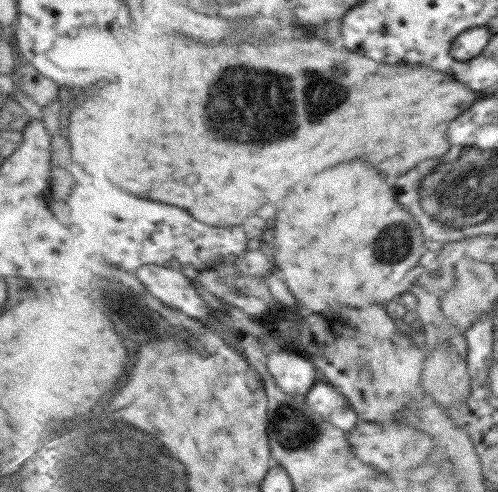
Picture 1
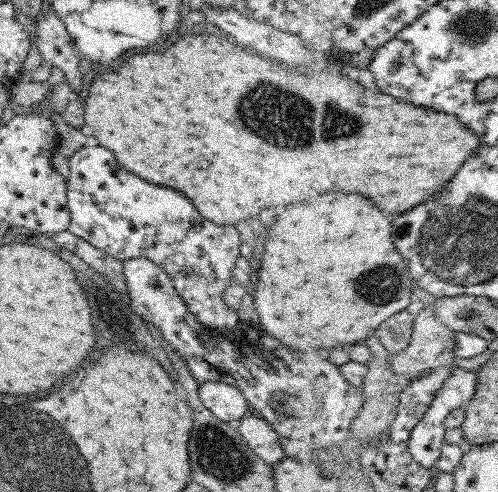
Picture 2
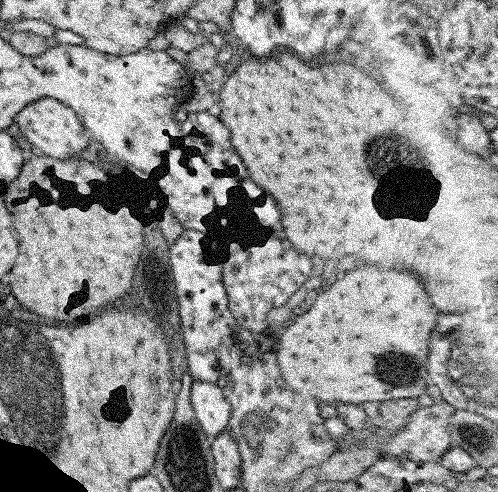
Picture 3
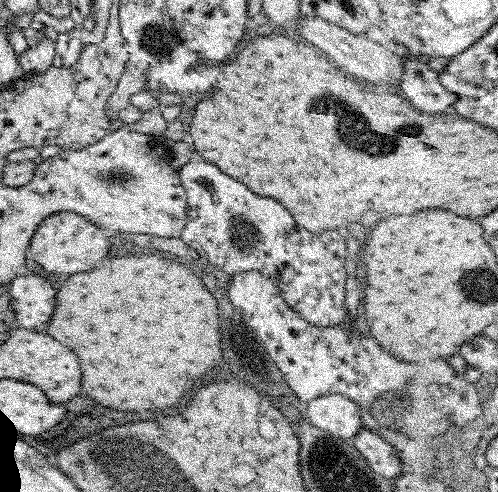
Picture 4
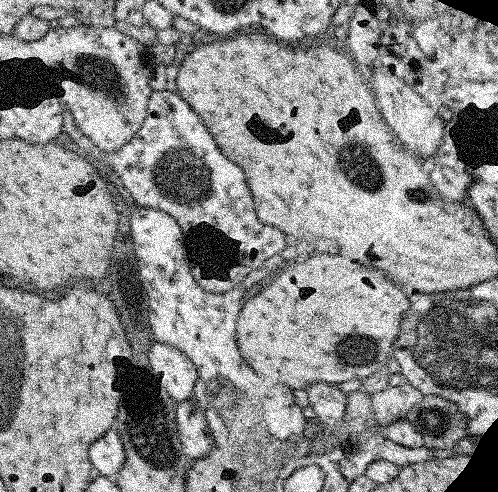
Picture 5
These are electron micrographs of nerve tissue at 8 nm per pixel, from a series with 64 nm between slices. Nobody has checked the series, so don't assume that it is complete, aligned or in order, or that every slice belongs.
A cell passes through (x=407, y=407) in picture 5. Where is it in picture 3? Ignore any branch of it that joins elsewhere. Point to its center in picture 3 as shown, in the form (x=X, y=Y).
(x=426, y=439)

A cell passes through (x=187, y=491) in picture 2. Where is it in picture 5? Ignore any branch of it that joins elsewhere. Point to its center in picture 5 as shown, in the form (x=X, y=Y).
(x=106, y=455)

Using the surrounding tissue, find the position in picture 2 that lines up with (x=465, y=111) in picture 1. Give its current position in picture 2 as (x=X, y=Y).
(x=477, y=159)

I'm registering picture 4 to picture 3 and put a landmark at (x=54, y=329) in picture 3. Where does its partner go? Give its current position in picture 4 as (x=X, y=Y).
(x=152, y=418)

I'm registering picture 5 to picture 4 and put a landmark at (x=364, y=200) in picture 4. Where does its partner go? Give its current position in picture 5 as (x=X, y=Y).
(x=328, y=227)

